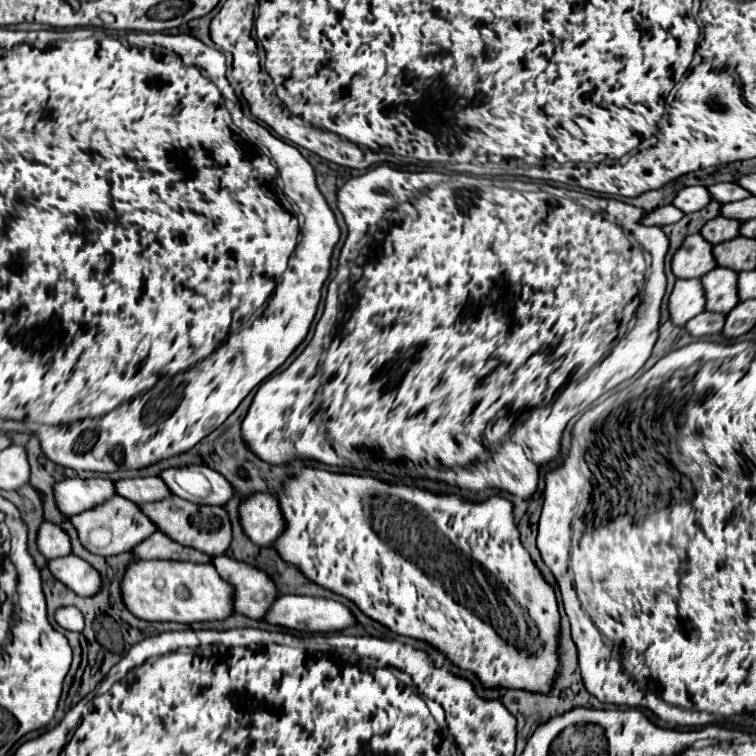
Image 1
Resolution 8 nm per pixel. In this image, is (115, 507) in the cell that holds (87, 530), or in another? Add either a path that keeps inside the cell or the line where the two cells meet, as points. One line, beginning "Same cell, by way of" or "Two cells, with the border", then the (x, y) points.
Same cell, by way of (99, 521)

